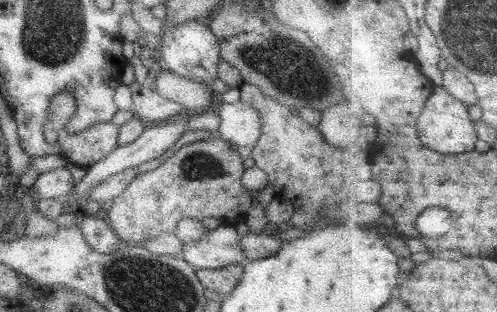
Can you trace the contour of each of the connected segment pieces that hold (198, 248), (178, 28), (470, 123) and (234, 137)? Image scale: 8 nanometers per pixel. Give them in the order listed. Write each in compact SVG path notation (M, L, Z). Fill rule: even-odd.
M233 224L209 230L200 239L184 245L183 259L195 269L217 269L234 263L242 266L249 259L240 248L243 230Z
M190 20L166 28L166 32L160 37L157 56L161 66L170 72L209 86L212 80L218 78L218 66L223 61L220 58L220 43L207 21L203 20Z
M437 85L434 94L430 97L419 120L419 133L420 139L430 150L448 155L476 151L479 140L471 108L463 100L456 98L444 85Z
M244 100L230 103L218 103L220 115L219 131L221 139L236 146L242 159L251 157L253 149L262 135L262 116L260 112Z

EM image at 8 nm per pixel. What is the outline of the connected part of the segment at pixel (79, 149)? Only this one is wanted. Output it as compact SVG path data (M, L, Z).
M110 122L94 123L74 135L58 140L61 156L68 161L88 168L118 148L119 127Z

